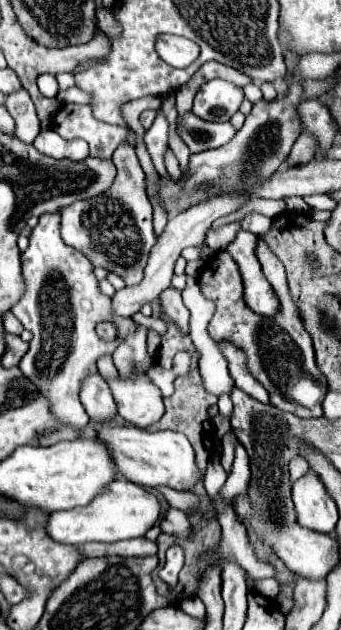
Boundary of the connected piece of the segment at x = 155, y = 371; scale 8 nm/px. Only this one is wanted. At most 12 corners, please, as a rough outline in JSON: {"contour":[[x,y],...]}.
{"contour":[[159,364],[147,370],[147,376],[163,392],[173,394],[175,372],[165,370]]}

